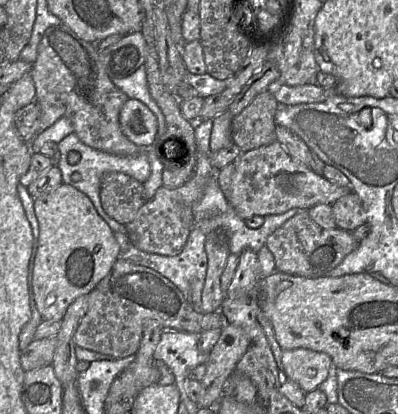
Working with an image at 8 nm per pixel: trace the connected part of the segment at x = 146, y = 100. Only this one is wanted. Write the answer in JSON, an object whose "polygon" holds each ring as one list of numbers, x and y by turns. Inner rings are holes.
{"polygon":[[140,66,134,73,119,79,113,79,113,83,123,91,129,99,137,99,143,102,155,114,158,121,158,132,156,141,153,142,155,152,165,150,165,142,162,141,162,136,166,131,166,122,164,114,159,108,156,101,152,98,147,82,146,68]]}

